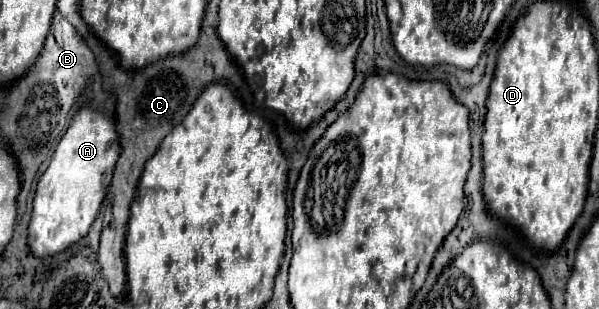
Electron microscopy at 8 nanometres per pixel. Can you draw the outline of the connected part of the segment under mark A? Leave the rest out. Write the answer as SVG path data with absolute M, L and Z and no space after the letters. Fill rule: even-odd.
M81 107L37 183L29 221L29 247L35 257L53 257L87 235L105 199L119 151L119 135L113 119L91 107Z

